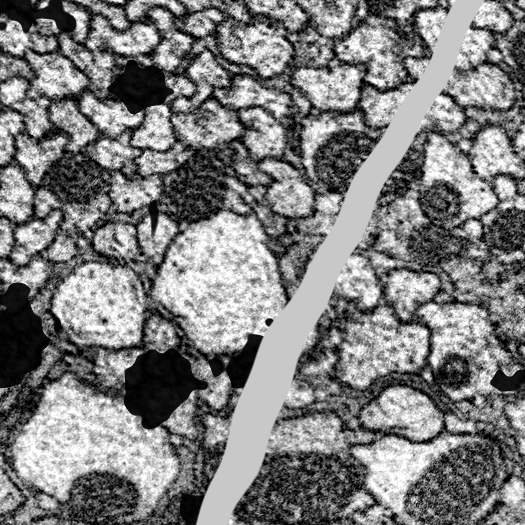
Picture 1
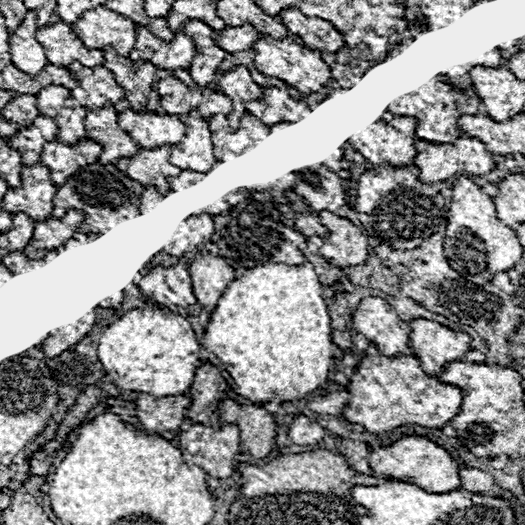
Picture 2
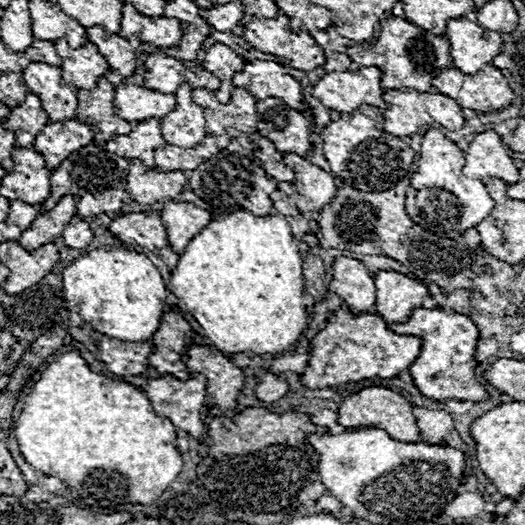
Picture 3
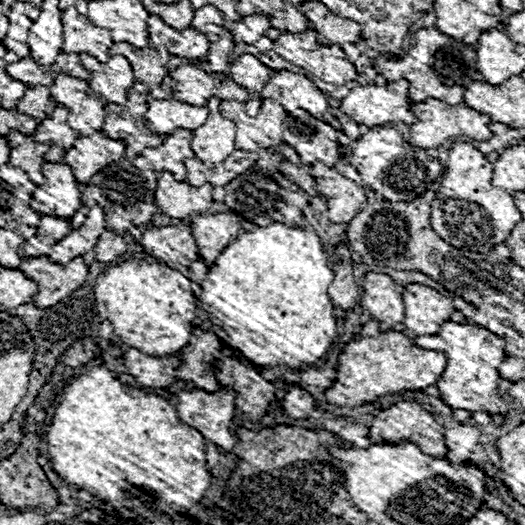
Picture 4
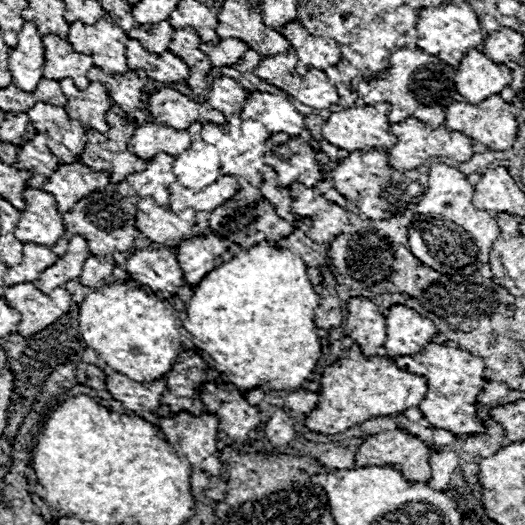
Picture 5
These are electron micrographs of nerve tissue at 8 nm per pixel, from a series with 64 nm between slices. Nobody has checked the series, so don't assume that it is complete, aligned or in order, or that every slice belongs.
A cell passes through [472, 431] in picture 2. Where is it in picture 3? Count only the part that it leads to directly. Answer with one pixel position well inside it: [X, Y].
[447, 370]

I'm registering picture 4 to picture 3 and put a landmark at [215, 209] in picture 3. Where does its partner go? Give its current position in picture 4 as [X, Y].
[246, 222]

